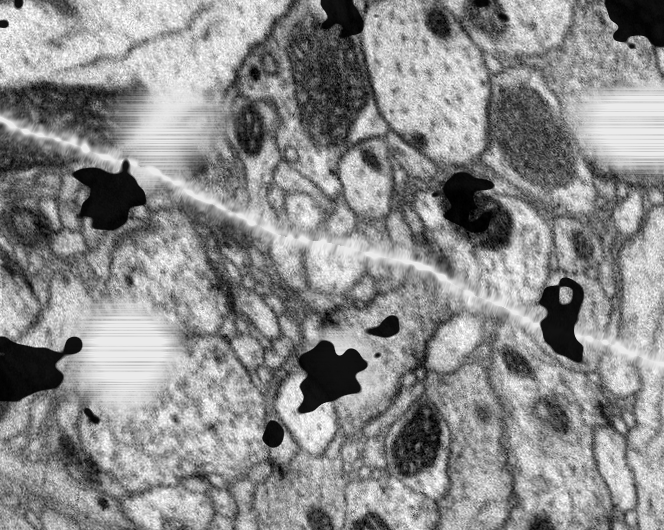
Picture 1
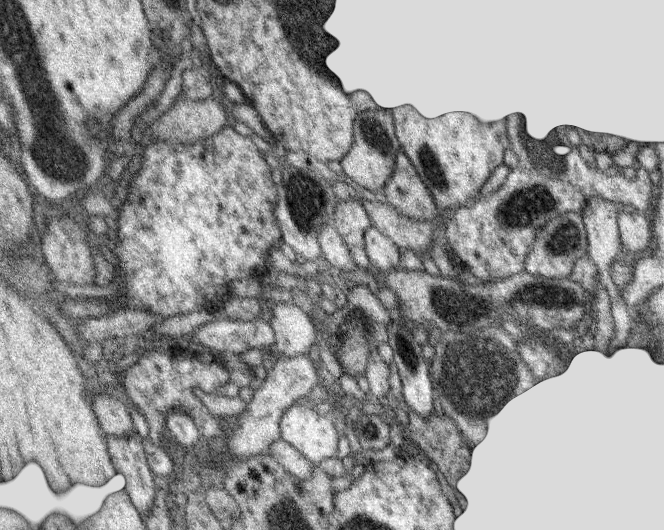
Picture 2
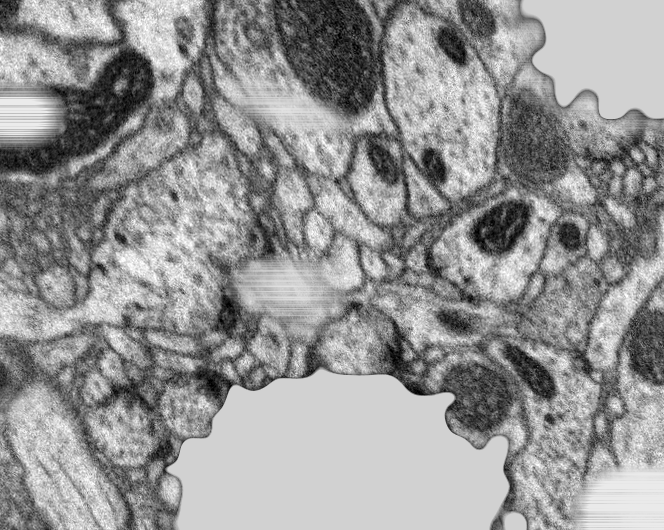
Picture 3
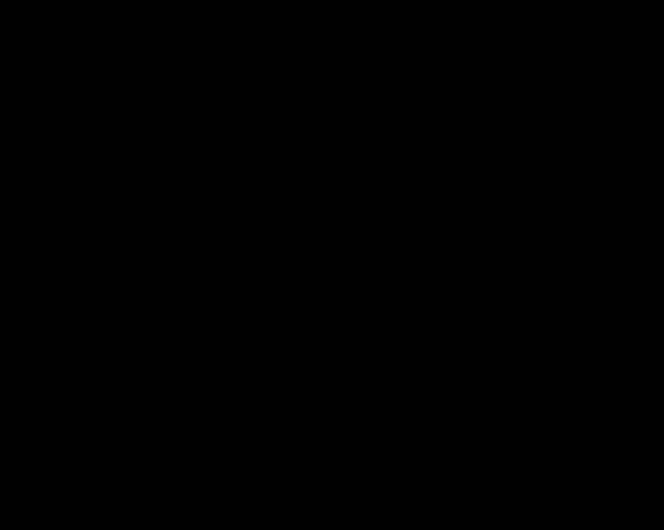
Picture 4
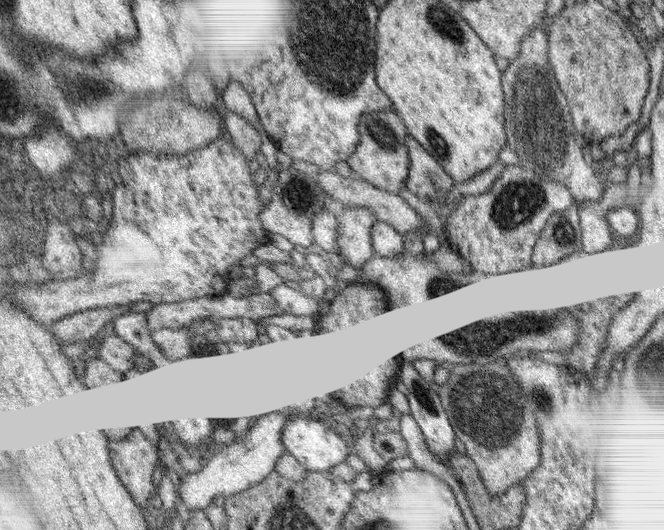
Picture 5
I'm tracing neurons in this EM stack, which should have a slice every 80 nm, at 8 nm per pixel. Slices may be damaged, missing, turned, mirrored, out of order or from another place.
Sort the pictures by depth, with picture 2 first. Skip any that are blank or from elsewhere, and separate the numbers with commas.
2, 5, 3, 1

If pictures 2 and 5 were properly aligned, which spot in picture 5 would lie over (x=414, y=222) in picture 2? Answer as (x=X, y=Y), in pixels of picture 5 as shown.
(x=425, y=209)

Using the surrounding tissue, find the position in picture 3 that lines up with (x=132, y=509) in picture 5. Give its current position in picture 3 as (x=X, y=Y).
(x=123, y=493)

